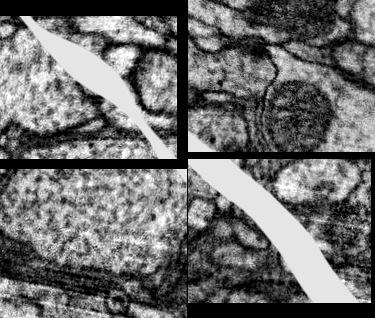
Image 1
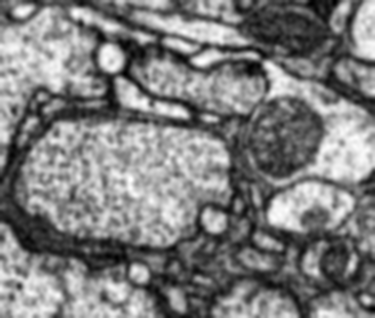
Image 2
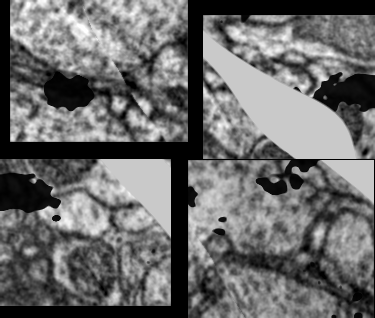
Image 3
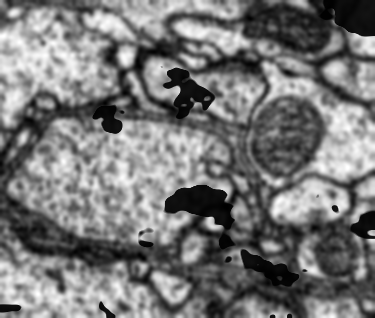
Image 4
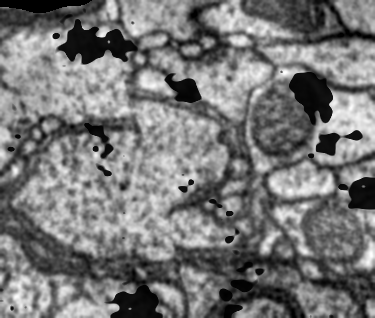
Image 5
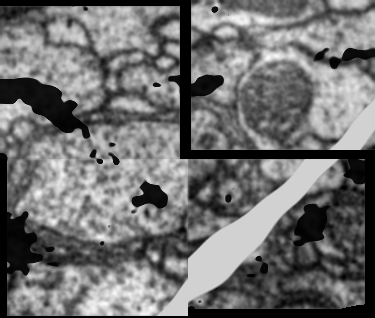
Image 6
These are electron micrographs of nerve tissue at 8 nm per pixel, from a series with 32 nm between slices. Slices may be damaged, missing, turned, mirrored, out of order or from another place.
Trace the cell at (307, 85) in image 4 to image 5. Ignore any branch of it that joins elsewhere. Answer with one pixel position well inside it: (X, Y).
(296, 115)

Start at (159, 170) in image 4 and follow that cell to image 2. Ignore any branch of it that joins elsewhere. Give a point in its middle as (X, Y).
(100, 178)

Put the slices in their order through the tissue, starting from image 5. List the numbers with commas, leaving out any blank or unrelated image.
5, 6, 3, 4, 1, 2

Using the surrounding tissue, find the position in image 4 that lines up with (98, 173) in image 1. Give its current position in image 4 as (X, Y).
(107, 155)

